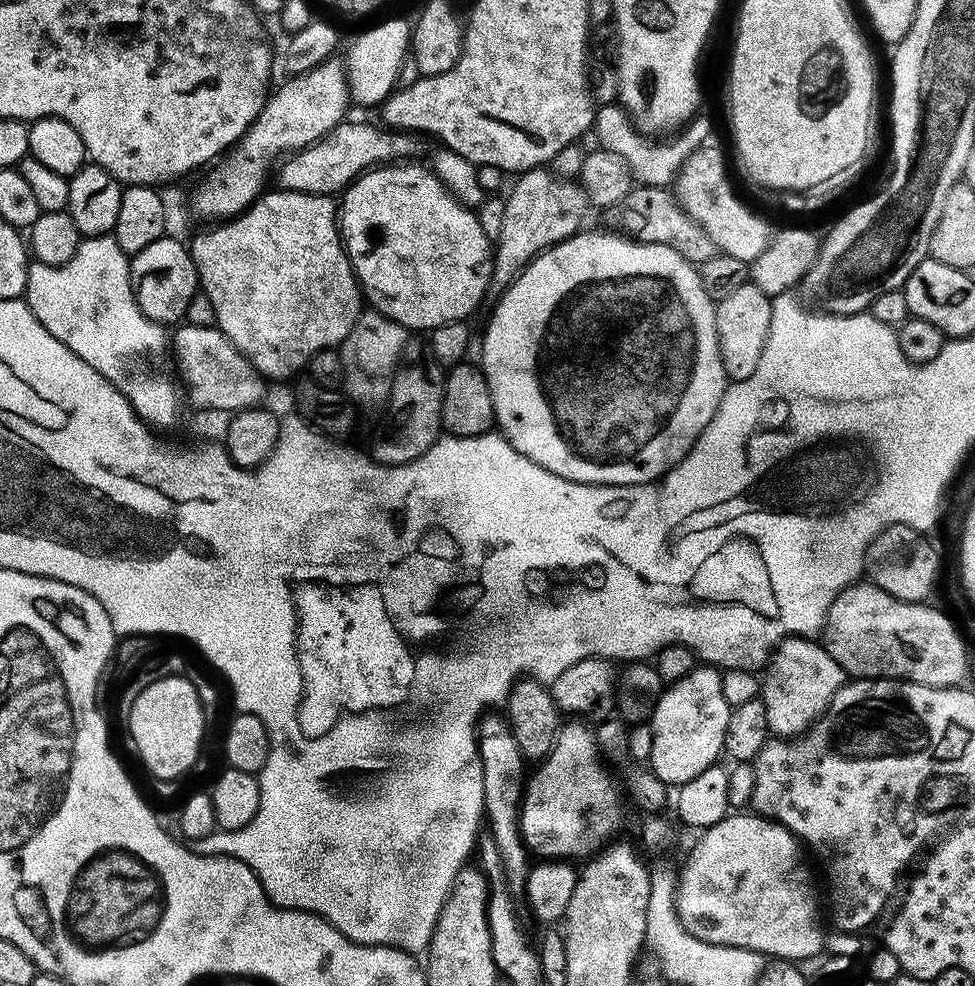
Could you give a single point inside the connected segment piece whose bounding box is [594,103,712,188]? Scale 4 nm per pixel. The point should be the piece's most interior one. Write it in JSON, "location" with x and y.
{"location":[654,164]}

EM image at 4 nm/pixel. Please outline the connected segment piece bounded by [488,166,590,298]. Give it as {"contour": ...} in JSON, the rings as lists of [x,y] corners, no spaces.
{"contour":[[[545,167],[532,168],[521,173],[504,204],[504,225],[496,240],[496,257],[492,263],[492,277],[488,296],[499,298],[510,285],[522,276],[531,260],[547,248],[569,240],[585,227],[584,219],[590,213],[588,195],[575,181],[558,179]]]}

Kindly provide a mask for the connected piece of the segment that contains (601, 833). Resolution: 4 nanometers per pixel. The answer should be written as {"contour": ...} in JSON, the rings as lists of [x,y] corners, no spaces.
{"contour":[[[565,723],[561,727],[550,754],[535,765],[536,773],[527,777],[524,786],[524,799],[520,801],[520,837],[536,858],[565,862],[591,858],[613,839],[611,836],[619,830],[624,816],[620,809],[620,792],[611,774],[604,769],[605,761],[597,748],[593,729],[587,723],[576,723],[580,724]]]}

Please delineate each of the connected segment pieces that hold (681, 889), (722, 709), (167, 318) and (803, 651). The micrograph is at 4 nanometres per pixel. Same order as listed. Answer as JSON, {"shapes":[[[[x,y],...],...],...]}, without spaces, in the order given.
{"shapes":[[[[729,814],[714,826],[703,829],[699,833],[700,841],[688,852],[676,882],[677,916],[685,930],[701,939],[702,942],[714,943],[724,947],[744,947],[746,950],[760,952],[765,958],[803,962],[816,956],[824,948],[824,928],[820,925],[820,912],[816,909],[816,892],[812,889],[812,876],[804,865],[804,856],[800,853],[801,841],[797,840],[789,828],[783,828],[776,820],[768,820],[765,816],[755,814]]],[[[697,666],[686,678],[667,685],[656,699],[656,708],[650,717],[654,738],[651,774],[665,786],[679,786],[713,767],[719,761],[716,759],[721,759],[726,722],[730,722],[732,710],[726,698],[722,698],[720,672],[715,667]]],[[[165,238],[146,254],[135,257],[131,261],[128,273],[134,281],[134,291],[136,294],[136,305],[154,323],[161,326],[176,326],[184,320],[186,306],[190,306],[190,298],[198,291],[198,262],[196,261],[195,251],[187,248],[180,240]]],[[[789,636],[781,640],[766,665],[760,686],[759,699],[766,706],[769,733],[776,738],[795,738],[806,732],[826,711],[834,694],[845,682],[844,668],[830,658],[823,643],[807,636]]]]}

